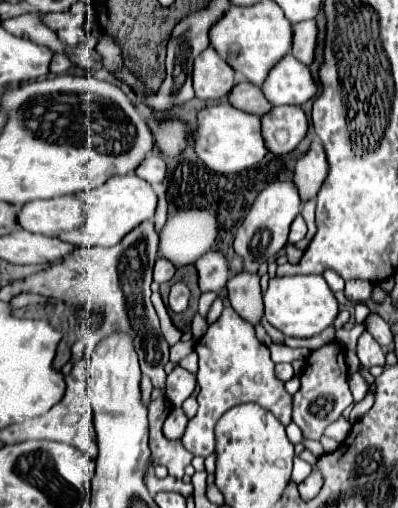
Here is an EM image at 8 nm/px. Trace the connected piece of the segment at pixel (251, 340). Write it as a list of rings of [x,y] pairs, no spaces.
[[[224,308],[224,316],[208,328],[208,332],[196,344],[198,354],[198,412],[190,418],[182,442],[194,456],[210,456],[216,446],[214,426],[216,420],[230,408],[246,402],[258,402],[262,408],[270,410],[284,426],[292,422],[292,396],[284,390],[284,382],[274,376],[274,362],[270,360],[270,350],[264,346],[250,322],[240,318],[232,308]]]

